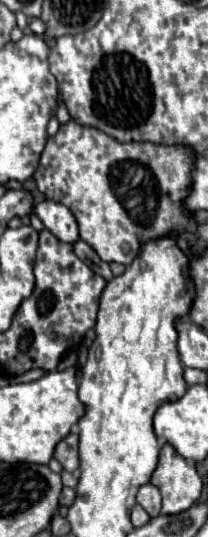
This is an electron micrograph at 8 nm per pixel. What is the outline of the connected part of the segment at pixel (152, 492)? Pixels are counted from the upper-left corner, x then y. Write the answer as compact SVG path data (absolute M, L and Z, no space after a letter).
M151 483L143 485L137 493L137 503L151 515L151 517L157 517L161 513L161 495L159 495L159 489Z

